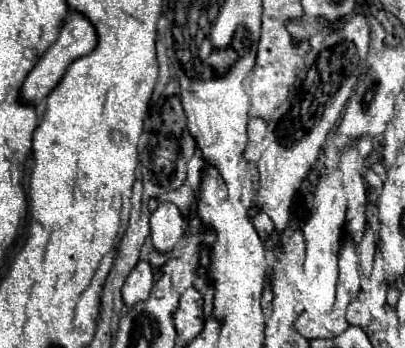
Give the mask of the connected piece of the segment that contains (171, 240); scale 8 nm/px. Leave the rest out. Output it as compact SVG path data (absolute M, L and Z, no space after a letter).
M162 202L150 218L152 242L158 250L172 250L184 238L184 214L174 202Z

